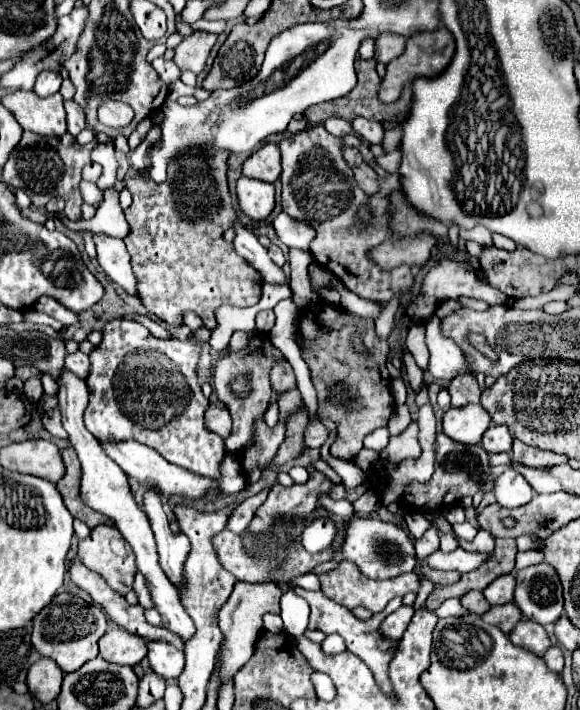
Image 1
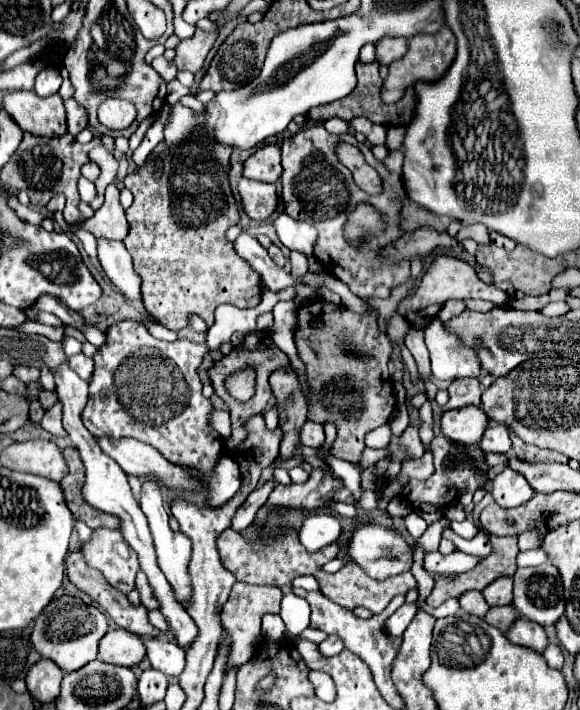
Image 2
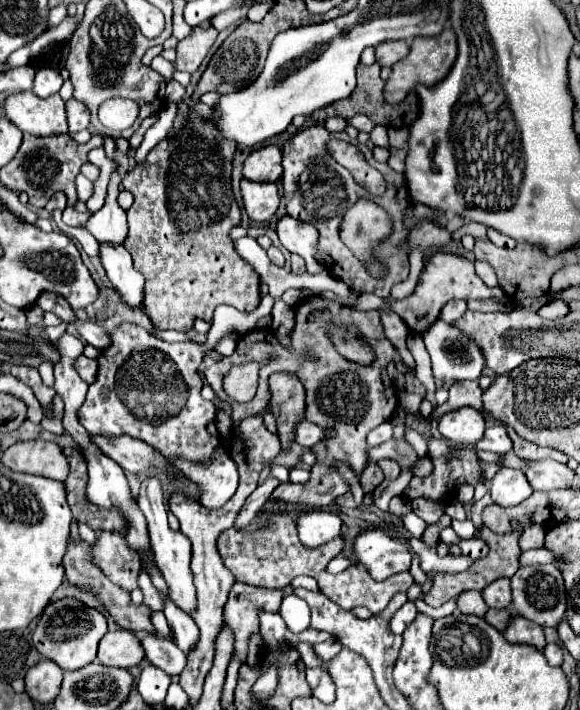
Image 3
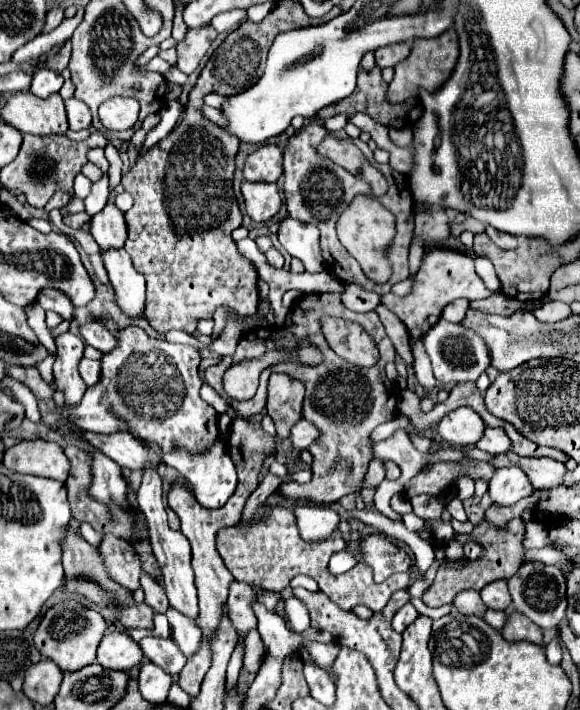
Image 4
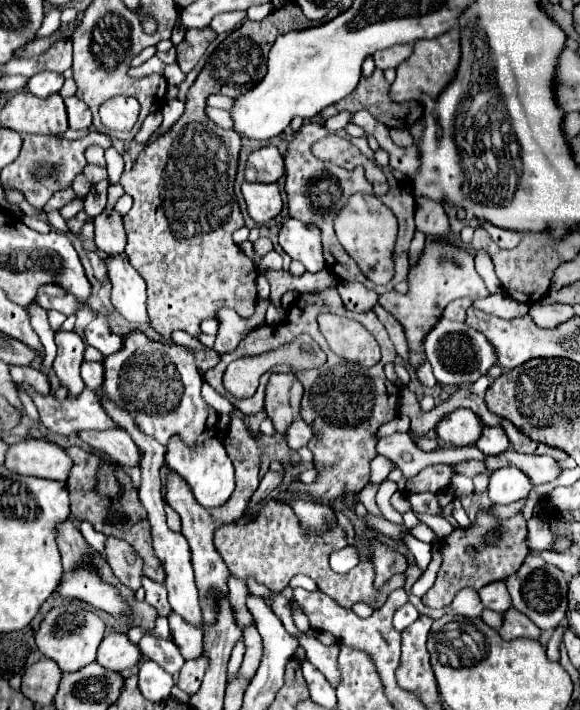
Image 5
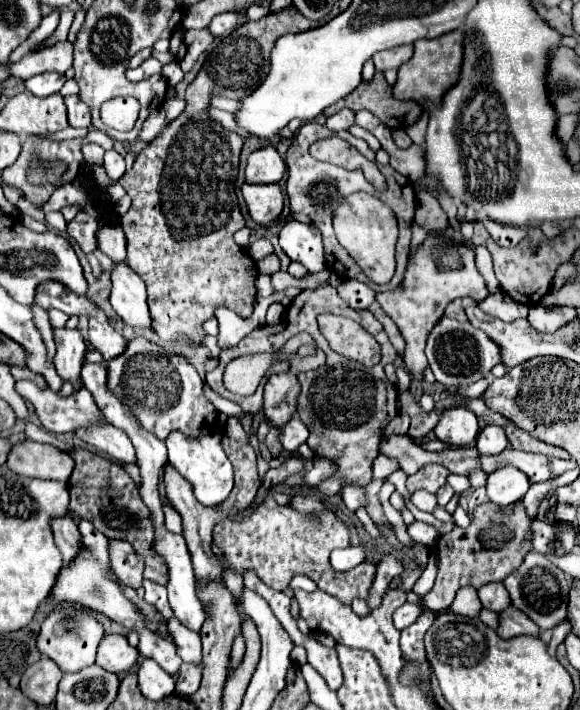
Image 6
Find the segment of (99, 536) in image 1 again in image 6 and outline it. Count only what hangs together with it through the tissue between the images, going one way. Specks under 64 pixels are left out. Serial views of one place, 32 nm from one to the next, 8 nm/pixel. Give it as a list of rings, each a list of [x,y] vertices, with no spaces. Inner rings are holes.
[[[112,540],[110,542],[110,562],[112,570],[118,576],[118,580],[124,586],[130,586],[138,590],[142,586],[142,570],[144,570],[144,560],[136,556],[134,548],[124,542],[124,540]]]

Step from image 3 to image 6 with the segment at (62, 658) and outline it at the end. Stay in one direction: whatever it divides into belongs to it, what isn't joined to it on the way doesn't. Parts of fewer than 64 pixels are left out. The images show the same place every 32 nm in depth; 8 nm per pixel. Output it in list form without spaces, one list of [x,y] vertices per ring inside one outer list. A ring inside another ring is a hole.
[[[62,606],[42,622],[42,630],[36,638],[36,646],[44,656],[54,660],[62,672],[78,672],[96,660],[96,648],[102,636],[104,636],[102,624],[96,622],[84,608]]]

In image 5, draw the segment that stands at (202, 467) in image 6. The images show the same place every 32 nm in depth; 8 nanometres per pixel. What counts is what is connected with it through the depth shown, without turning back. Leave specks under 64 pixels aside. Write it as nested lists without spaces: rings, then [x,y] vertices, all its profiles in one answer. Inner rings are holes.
[[[172,436],[168,440],[166,464],[172,470],[176,470],[192,486],[196,500],[206,508],[224,504],[230,498],[230,494],[234,492],[234,466],[228,460],[228,454],[224,452],[222,440],[218,436],[212,440],[204,440],[202,446],[188,446],[182,442],[180,436]]]

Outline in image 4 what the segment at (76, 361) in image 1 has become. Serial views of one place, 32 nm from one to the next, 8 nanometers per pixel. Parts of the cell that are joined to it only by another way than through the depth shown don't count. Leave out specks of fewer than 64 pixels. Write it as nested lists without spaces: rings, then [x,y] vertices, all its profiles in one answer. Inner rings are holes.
[[[82,358],[82,362],[80,362],[80,376],[86,382],[86,386],[96,386],[100,382],[100,362]]]

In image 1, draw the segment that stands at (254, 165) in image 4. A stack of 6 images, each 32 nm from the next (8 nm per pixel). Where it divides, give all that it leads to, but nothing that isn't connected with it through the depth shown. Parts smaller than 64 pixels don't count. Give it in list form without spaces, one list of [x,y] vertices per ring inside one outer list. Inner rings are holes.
[[[264,144],[244,162],[244,176],[262,180],[262,182],[276,182],[280,178],[280,148],[278,144]]]

